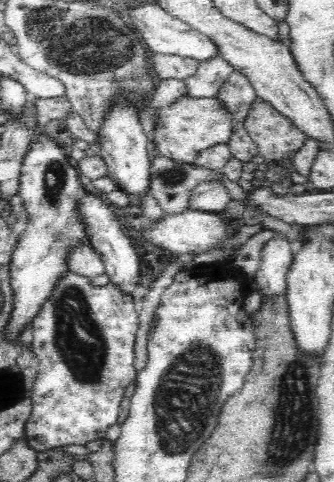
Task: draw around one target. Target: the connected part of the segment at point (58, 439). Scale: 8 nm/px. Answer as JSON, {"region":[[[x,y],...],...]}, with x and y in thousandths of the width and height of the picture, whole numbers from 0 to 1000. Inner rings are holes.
{"region":[[[210,560],[192,562],[90,672],[99,683],[96,722],[114,741],[117,763],[75,902],[90,927],[111,938],[216,921],[254,925],[275,913],[311,911],[323,888],[353,871],[371,813],[407,780],[401,714],[416,658],[401,614],[335,583],[314,593],[287,593],[275,579]]]}

